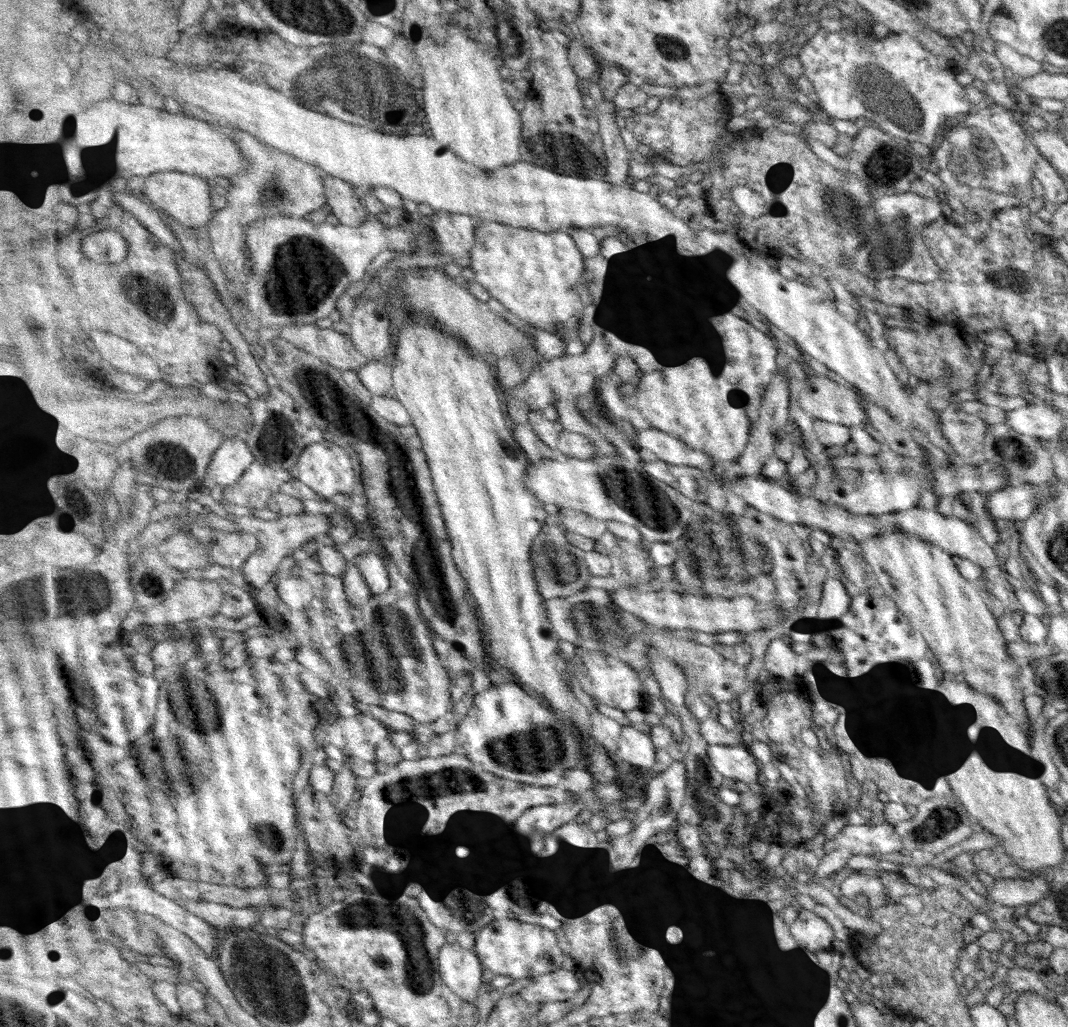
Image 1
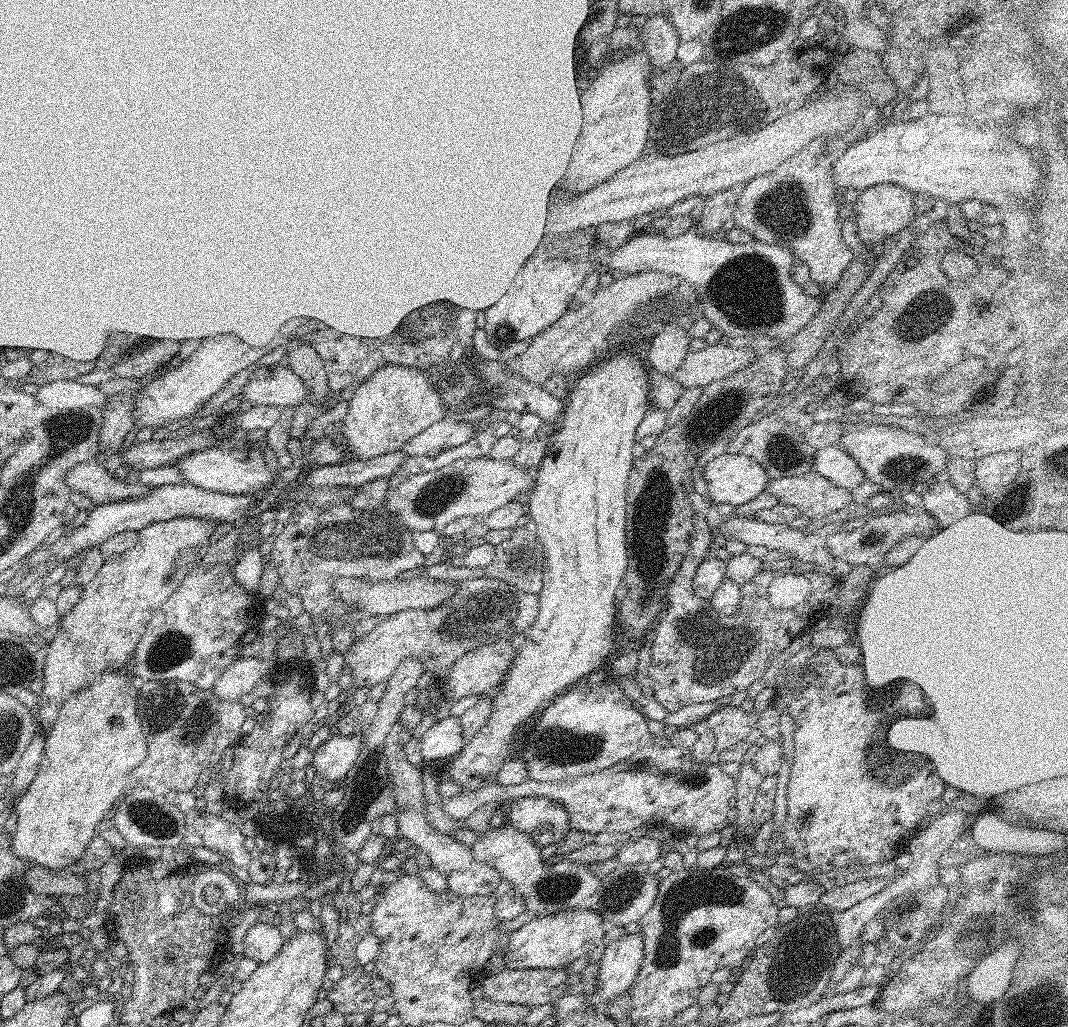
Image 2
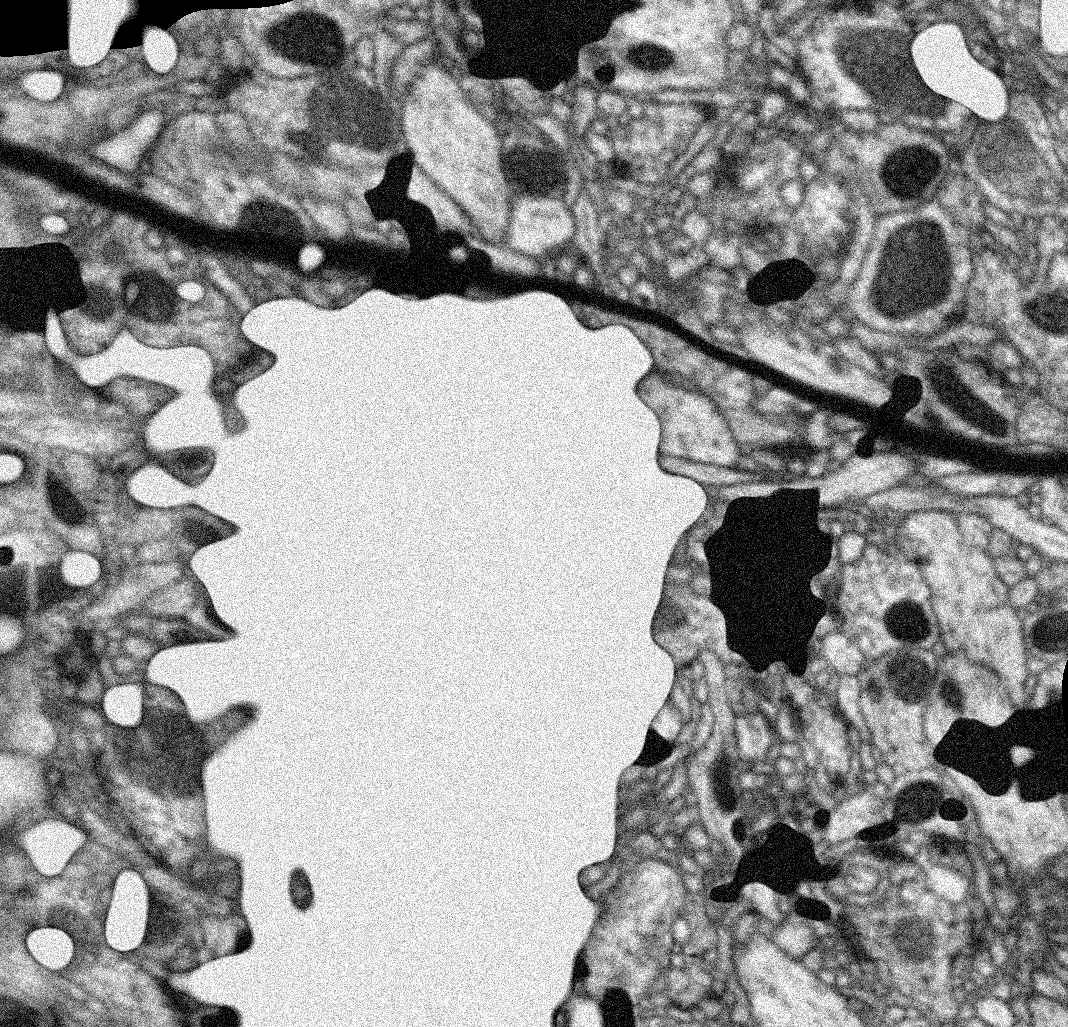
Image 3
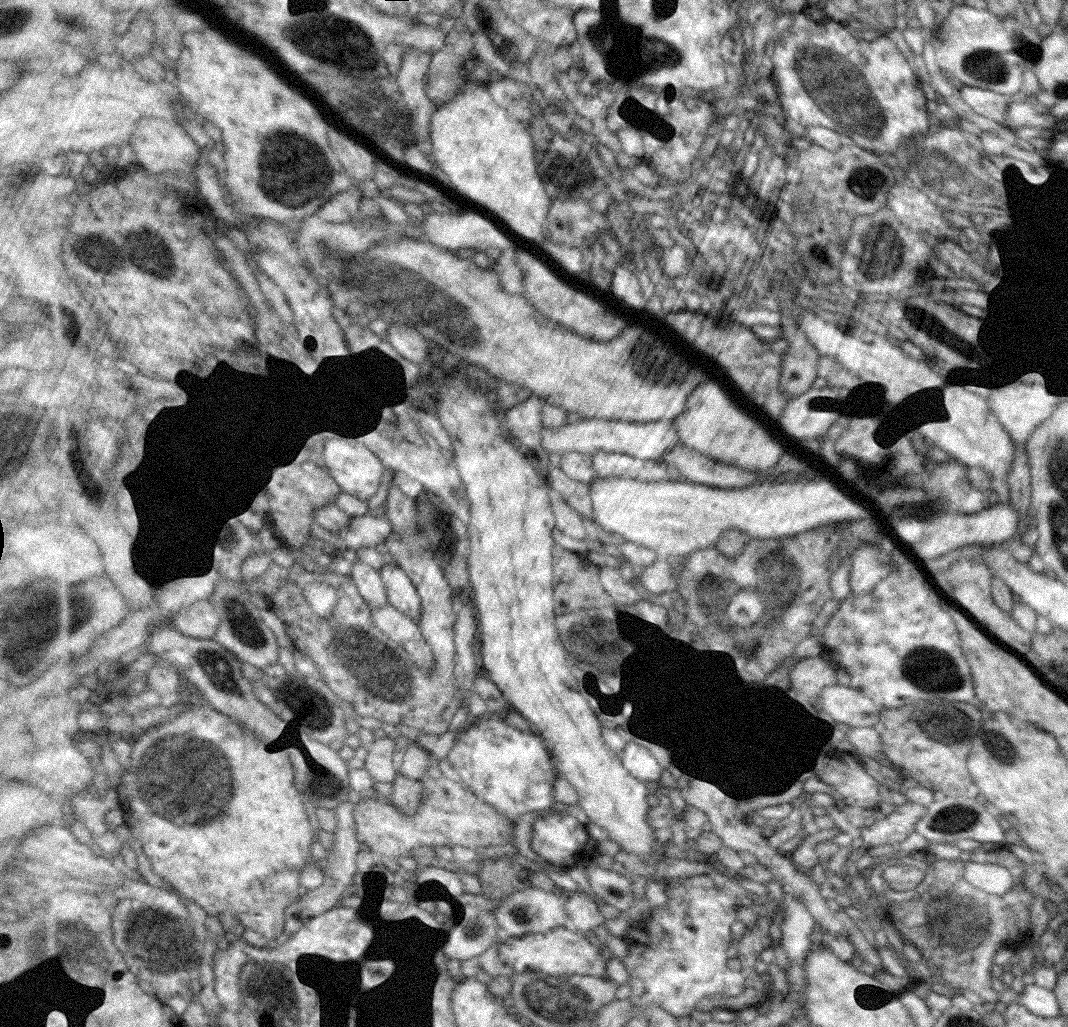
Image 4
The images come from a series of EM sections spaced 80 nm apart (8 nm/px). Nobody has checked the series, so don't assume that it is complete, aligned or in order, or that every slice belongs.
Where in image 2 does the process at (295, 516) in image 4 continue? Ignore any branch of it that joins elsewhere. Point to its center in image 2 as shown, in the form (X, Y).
(815, 498)

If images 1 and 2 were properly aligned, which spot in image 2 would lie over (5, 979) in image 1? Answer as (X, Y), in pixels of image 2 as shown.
(1042, 962)

